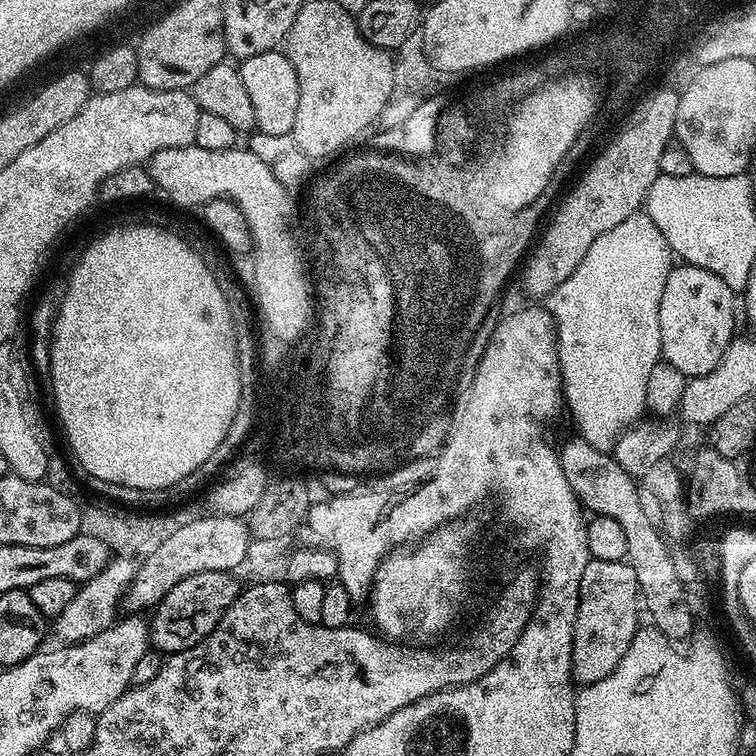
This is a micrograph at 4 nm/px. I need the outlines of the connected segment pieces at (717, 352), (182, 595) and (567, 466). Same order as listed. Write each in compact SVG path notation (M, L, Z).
M685 263L673 267L672 273L666 278L666 290L662 290L662 302L658 310L660 351L663 359L682 370L682 374L689 378L714 370L714 366L718 366L722 354L728 349L728 343L734 339L734 333L737 331L735 328L738 300L732 296L735 296L734 290L726 286L726 282L722 282L722 278L718 278L718 274L710 270Z
M207 569L182 578L160 600L150 616L150 644L164 654L181 652L206 638L218 626L224 611L240 597L242 584L231 571Z
M580 434L575 435L558 448L566 482L570 482L577 500L589 513L610 516L624 527L628 543L626 560L632 564L641 593L651 594L654 604L666 610L673 603L673 559L668 552L665 537L652 525L652 520L644 509L644 500L640 497L639 486L636 485L639 483L616 461L615 455L608 453L607 456L588 441L591 439Z

